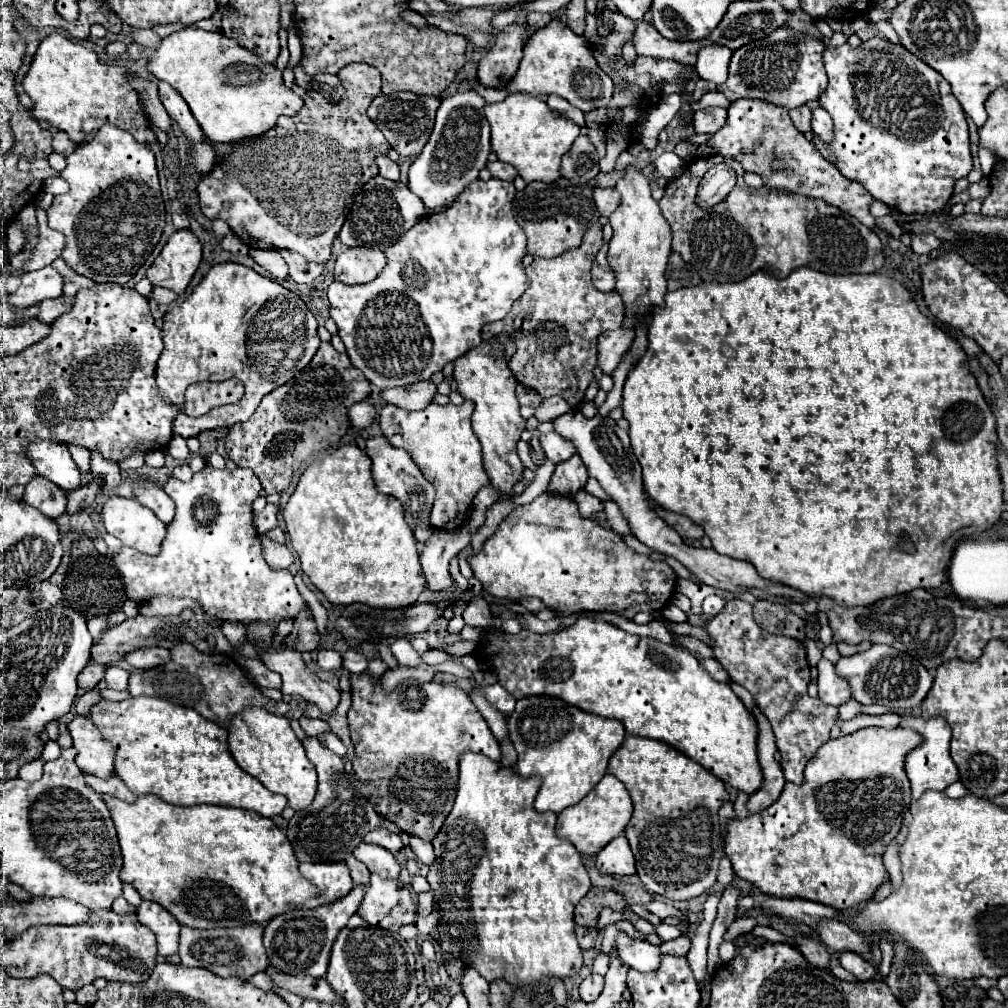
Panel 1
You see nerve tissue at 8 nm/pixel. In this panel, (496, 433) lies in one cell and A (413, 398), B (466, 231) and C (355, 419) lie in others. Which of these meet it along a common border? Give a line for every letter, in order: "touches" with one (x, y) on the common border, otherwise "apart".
A: apart
B: touches (465, 352)
C: apart

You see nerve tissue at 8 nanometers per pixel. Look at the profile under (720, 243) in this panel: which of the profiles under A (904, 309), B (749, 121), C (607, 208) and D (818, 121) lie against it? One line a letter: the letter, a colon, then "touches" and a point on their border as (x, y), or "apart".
A: touches (789, 274)
B: touches (823, 201)
C: apart
D: apart

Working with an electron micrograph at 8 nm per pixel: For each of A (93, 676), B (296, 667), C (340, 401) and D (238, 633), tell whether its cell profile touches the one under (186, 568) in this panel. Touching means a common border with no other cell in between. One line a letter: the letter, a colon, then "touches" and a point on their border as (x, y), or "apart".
A: apart
B: touches (262, 624)
C: touches (253, 473)
D: touches (234, 622)

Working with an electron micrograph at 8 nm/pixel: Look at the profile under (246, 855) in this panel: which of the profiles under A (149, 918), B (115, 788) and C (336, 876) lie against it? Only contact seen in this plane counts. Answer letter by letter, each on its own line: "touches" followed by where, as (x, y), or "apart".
A: touches (165, 909)
B: touches (119, 797)
C: touches (310, 882)

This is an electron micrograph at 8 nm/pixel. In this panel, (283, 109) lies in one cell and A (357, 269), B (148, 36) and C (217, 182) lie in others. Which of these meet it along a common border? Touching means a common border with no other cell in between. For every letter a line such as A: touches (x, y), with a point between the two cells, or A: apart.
A: apart
B: touches (157, 46)
C: touches (264, 131)

